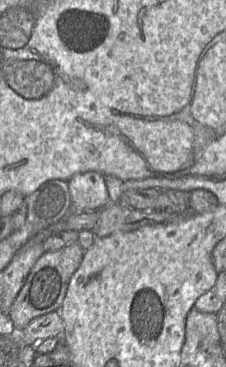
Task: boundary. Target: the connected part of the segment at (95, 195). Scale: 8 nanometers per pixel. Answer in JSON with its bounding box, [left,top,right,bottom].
[68,171,109,212]

